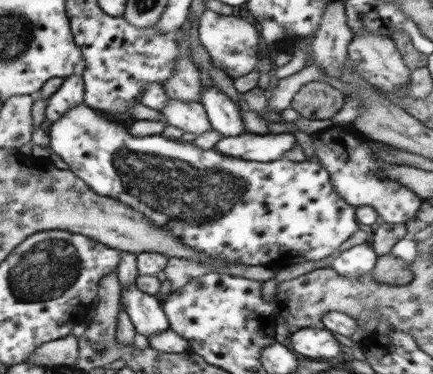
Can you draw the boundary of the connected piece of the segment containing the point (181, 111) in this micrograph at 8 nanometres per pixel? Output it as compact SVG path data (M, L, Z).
M168 98L166 108L162 108L160 113L167 118L169 125L180 128L184 133L201 135L213 130L209 114L201 102Z

